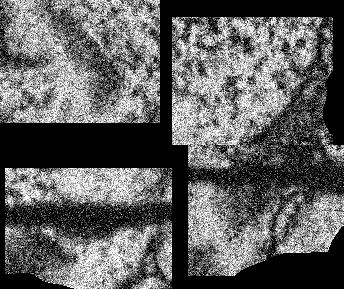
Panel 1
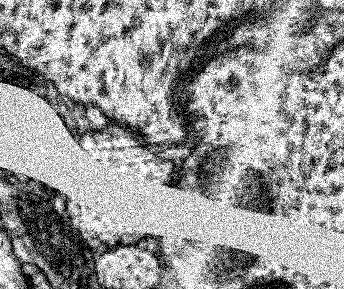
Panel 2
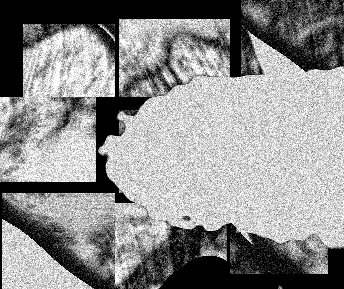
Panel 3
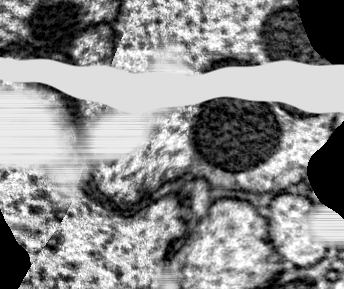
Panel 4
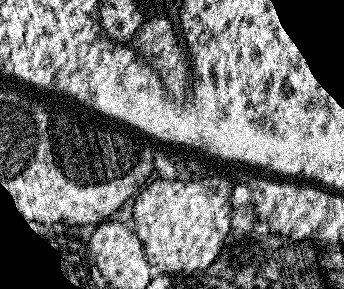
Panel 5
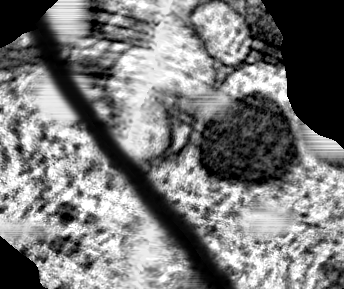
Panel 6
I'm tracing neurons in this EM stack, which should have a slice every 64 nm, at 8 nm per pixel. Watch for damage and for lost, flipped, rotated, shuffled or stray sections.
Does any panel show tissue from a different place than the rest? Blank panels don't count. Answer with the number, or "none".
3

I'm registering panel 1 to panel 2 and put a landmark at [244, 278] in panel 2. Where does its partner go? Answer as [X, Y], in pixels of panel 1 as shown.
[57, 235]

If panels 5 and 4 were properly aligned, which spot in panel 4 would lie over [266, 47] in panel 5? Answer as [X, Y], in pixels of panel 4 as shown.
[23, 181]

